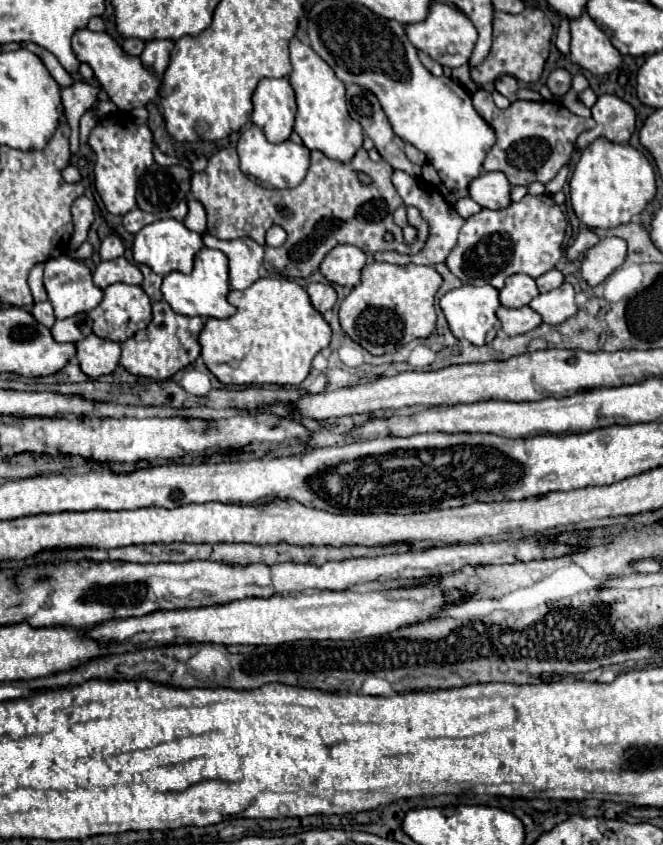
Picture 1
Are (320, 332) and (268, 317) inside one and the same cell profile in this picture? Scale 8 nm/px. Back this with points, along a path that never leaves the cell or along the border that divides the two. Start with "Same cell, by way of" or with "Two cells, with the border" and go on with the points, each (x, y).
Same cell, by way of (315, 323), (297, 326)

